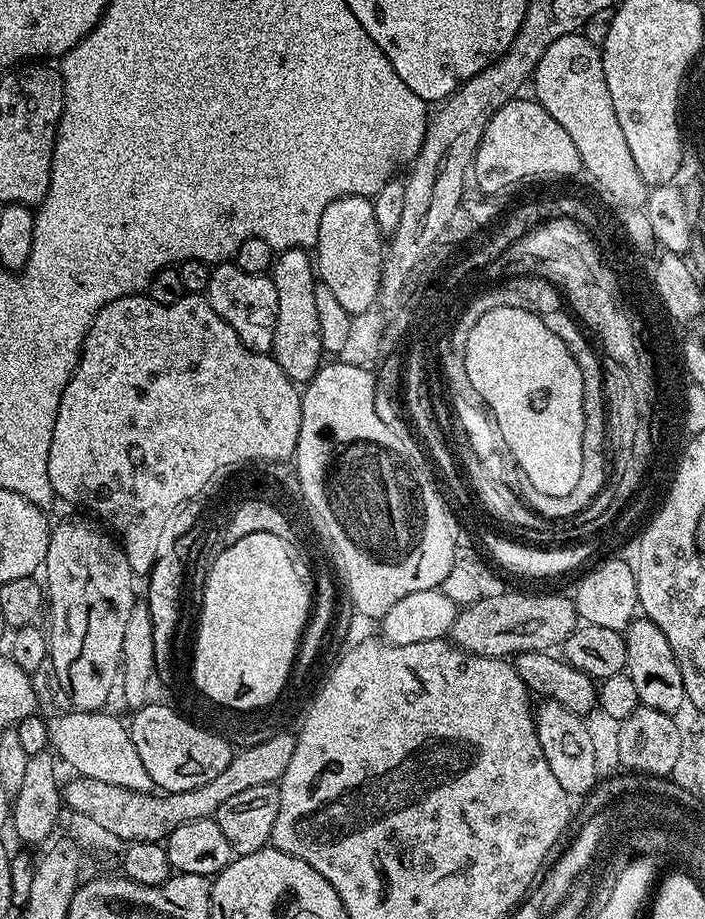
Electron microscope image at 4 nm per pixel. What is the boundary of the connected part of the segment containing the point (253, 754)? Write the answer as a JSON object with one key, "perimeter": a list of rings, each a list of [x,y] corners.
{"perimeter":[[[276,734],[266,742],[259,742],[258,746],[241,748],[235,753],[233,761],[202,786],[194,790],[181,792],[164,792],[157,794],[155,791],[135,792],[110,783],[98,782],[97,779],[75,777],[74,781],[67,784],[62,790],[65,805],[71,807],[75,813],[89,816],[93,822],[98,823],[111,834],[115,834],[122,842],[134,840],[167,841],[168,835],[185,822],[198,822],[198,818],[215,817],[218,806],[226,802],[241,790],[250,790],[250,786],[266,786],[276,784],[282,774],[286,774],[286,766],[290,766],[290,758],[294,758],[296,738],[293,734]]]}

